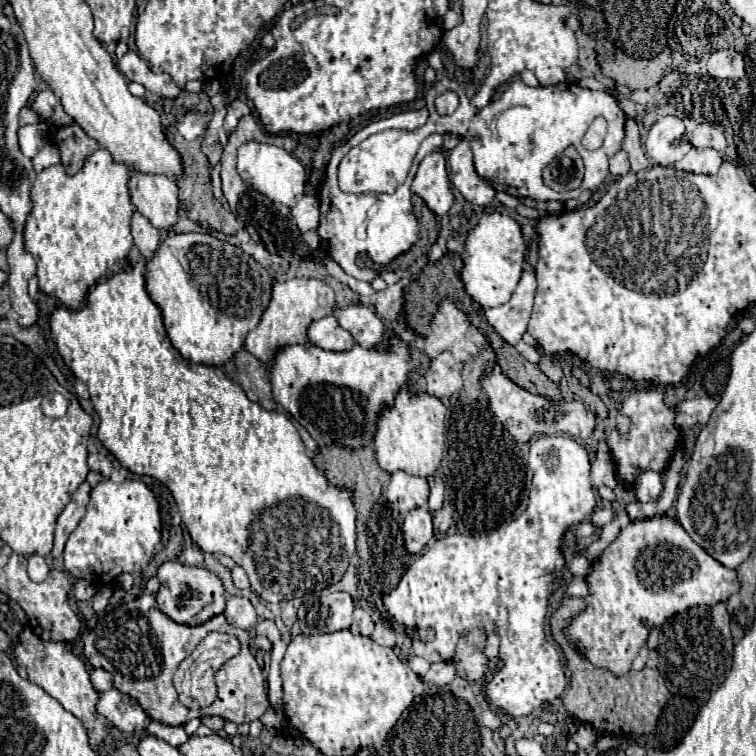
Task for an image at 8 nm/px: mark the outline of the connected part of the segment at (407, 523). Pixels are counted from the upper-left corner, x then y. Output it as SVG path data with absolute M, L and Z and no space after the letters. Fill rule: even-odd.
M415 508L407 512L403 522L403 537L409 554L419 554L429 540L433 540L433 536L431 512L427 508Z

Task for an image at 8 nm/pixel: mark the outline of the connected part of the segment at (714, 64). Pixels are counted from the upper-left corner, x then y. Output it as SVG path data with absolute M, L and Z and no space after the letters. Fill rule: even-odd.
M735 50L713 52L707 60L707 70L713 78L743 78L745 62L743 56Z

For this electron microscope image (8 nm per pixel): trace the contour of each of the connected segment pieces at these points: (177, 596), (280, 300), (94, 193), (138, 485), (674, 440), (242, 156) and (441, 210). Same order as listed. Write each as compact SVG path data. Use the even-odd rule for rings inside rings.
M163 562L157 570L157 578L161 582L159 592L155 594L159 610L169 616L173 622L177 624L185 624L185 626L199 626L203 622L207 622L209 618L223 614L225 610L225 590L221 580L205 570L205 568L193 568L193 566L185 566L181 562Z
M293 278L285 282L275 282L271 288L271 300L267 310L261 316L259 326L247 334L245 350L257 356L263 364L271 360L277 348L285 344L305 344L307 342L307 326L331 314L335 310L335 294L333 288L317 278Z
M99 148L93 156L89 156L81 172L75 176L67 176L63 164L55 164L37 174L31 188L31 204L33 208L23 228L23 244L25 250L37 258L39 290L75 310L83 304L89 286L93 286L115 262L123 260L133 246L129 230L133 204L127 192L127 166L115 162L105 148Z
M103 480L91 490L87 512L81 518L79 526L67 538L63 550L65 568L75 578L83 578L89 582L113 582L125 572L143 572L159 542L161 518L159 503L153 492L139 480L125 480L123 484Z
M657 390L649 392L633 392L621 406L621 412L629 416L631 430L627 434L617 434L615 430L609 436L609 448L617 462L619 478L633 484L637 478L637 466L649 468L655 472L663 472L679 444L679 430L675 426L675 412L663 404L663 394Z
M253 140L245 142L237 154L237 172L247 184L257 188L261 194L269 196L269 200L285 204L289 208L293 208L305 193L305 168L294 156L279 146L269 146Z
M441 152L429 154L419 164L419 170L411 184L411 192L421 196L437 218L443 218L447 214L453 204L453 192L447 178L445 156Z

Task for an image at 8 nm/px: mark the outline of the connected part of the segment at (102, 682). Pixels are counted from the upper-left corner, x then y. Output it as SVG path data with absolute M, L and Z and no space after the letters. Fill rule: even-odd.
M103 668L93 670L91 682L93 682L93 686L95 686L97 692L105 692L105 690L111 690L113 688L113 676L107 670L103 670Z

